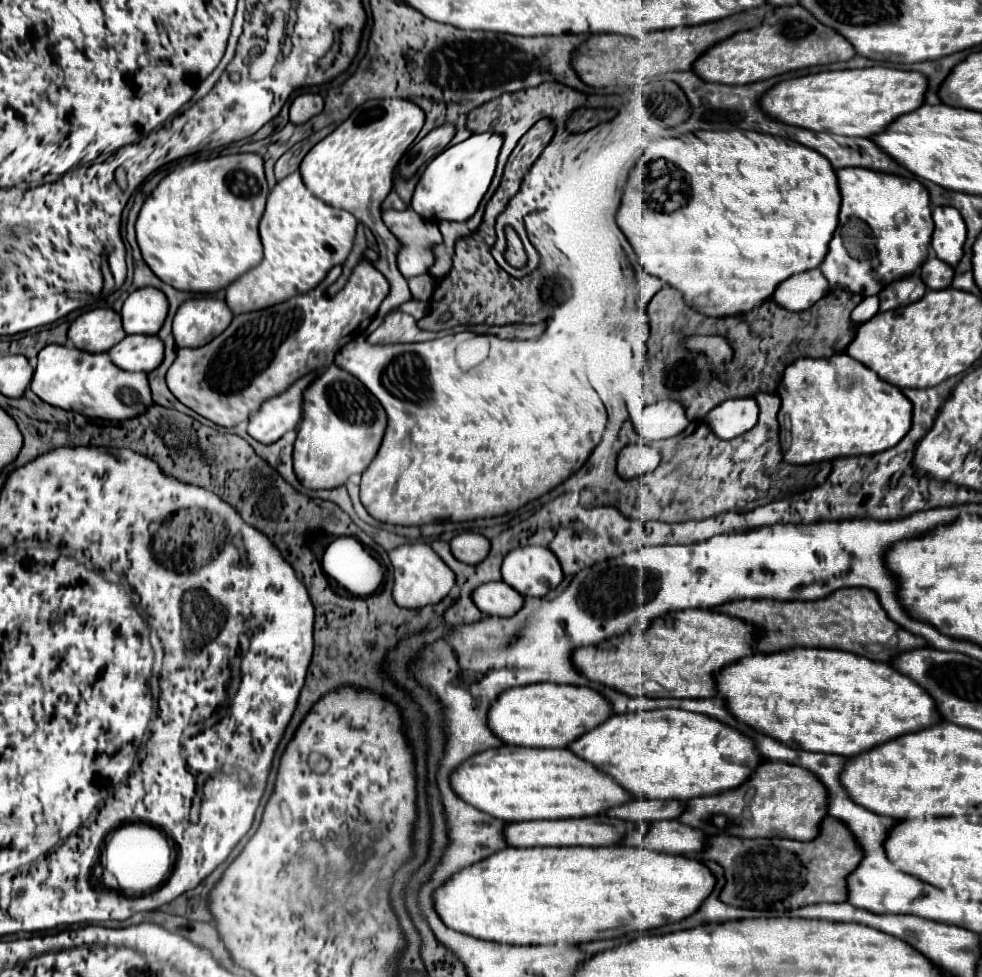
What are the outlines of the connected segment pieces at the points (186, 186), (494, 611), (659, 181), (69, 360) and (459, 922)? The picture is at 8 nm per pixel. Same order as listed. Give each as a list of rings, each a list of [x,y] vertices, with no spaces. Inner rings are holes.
[[[259,154],[220,155],[173,170],[149,194],[137,216],[135,232],[143,260],[157,278],[177,290],[211,294],[227,288],[263,258],[257,226],[267,194]]]
[[[487,582],[473,592],[473,602],[487,616],[509,618],[509,614],[521,610],[525,598],[505,582]]]
[[[733,130],[733,132],[689,132],[681,134],[679,138],[657,138],[651,140],[645,148],[645,154],[639,158],[635,170],[629,176],[629,184],[621,198],[621,208],[617,212],[617,224],[623,230],[623,234],[633,244],[639,260],[643,262],[645,270],[669,286],[677,288],[683,298],[689,302],[689,306],[695,306],[705,316],[729,316],[737,312],[749,312],[755,306],[759,306],[763,300],[771,298],[773,290],[787,280],[793,274],[813,270],[817,268],[825,254],[827,244],[837,228],[837,214],[839,214],[839,188],[837,188],[837,176],[829,160],[821,154],[817,154],[811,148],[805,148],[793,140],[781,138],[781,136],[769,136],[761,132],[749,132],[749,130]]]
[[[49,344],[37,354],[31,390],[51,406],[103,420],[129,420],[141,416],[153,404],[147,374],[119,370],[105,352],[89,354],[59,344]]]
[[[609,846],[609,848],[507,848],[501,850],[499,854],[493,854],[469,868],[463,868],[457,872],[451,880],[447,880],[439,890],[435,890],[433,900],[435,900],[435,910],[439,912],[441,920],[463,934],[481,938],[481,940],[491,940],[499,944],[585,944],[593,940],[607,940],[607,938],[617,938],[627,932],[647,932],[653,928],[661,928],[671,922],[679,922],[683,918],[693,916],[701,904],[709,898],[709,894],[715,890],[715,876],[713,872],[703,864],[697,862],[695,858],[685,858],[685,856],[671,856],[671,854],[661,854],[637,846]]]

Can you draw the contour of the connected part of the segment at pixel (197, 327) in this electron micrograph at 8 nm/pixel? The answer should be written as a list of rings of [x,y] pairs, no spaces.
[[[193,298],[183,302],[173,318],[173,338],[177,348],[197,348],[221,334],[233,314],[227,304],[217,298]]]

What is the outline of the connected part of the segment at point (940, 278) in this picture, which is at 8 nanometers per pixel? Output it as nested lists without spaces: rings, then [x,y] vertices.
[[[935,256],[927,258],[927,262],[923,262],[923,266],[921,266],[921,278],[923,278],[925,286],[931,290],[949,288],[953,274],[955,274],[953,268]]]

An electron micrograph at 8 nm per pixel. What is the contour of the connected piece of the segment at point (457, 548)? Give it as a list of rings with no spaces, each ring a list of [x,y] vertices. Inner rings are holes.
[[[463,532],[449,544],[453,556],[465,564],[477,564],[481,562],[481,558],[485,558],[485,554],[489,554],[489,540],[475,532]]]

